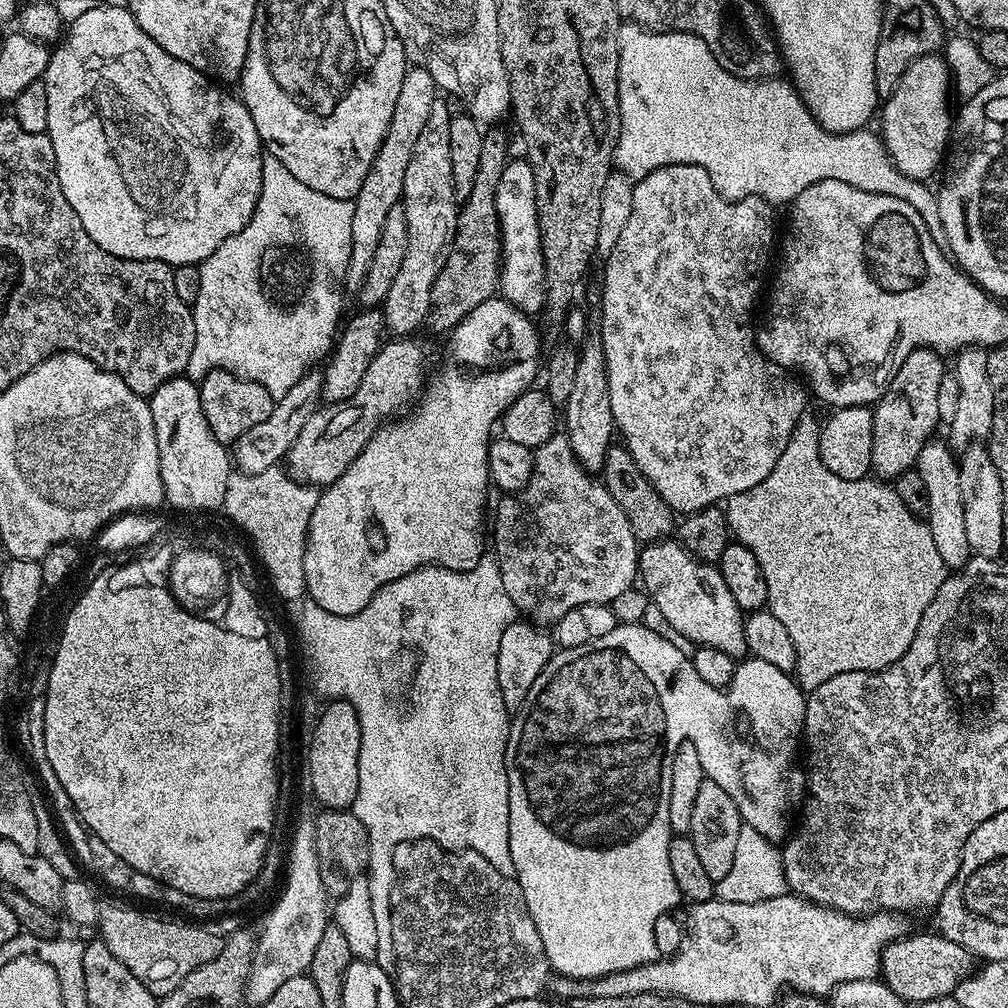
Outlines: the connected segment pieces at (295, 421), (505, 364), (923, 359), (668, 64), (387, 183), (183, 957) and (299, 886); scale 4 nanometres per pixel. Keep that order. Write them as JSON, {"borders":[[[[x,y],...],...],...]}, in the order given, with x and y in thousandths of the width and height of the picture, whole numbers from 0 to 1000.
{"borders":[[[[307,367],[292,381],[290,386],[270,402],[270,410],[264,419],[256,419],[256,423],[248,423],[240,435],[232,441],[232,460],[235,465],[244,470],[260,470],[260,466],[275,463],[285,453],[292,442],[292,435],[296,435],[300,423],[318,404],[317,392],[321,386],[321,369]]],[[[489,296],[474,304],[474,308],[468,308],[458,315],[458,319],[447,326],[443,334],[444,346],[440,349],[440,362],[437,365],[433,377],[426,376],[415,400],[408,411],[398,412],[388,419],[376,425],[363,438],[359,450],[347,458],[347,462],[330,480],[324,481],[317,488],[315,502],[308,510],[308,522],[306,523],[306,537],[304,538],[304,588],[309,598],[319,601],[319,605],[327,605],[327,609],[336,611],[350,611],[358,607],[367,597],[367,593],[379,581],[407,569],[411,565],[421,563],[424,560],[434,560],[446,565],[461,567],[470,565],[476,557],[481,555],[480,548],[480,499],[484,496],[484,484],[486,485],[486,473],[484,470],[484,442],[490,436],[488,424],[493,424],[494,418],[499,414],[500,408],[510,400],[515,393],[529,384],[532,372],[538,369],[538,349],[536,353],[536,333],[532,330],[532,321],[527,313],[519,310],[517,306],[510,305],[505,298]]],[[[909,345],[899,355],[899,359],[895,359],[895,363],[890,365],[887,375],[883,379],[883,383],[879,387],[879,391],[873,397],[869,398],[865,414],[867,415],[867,442],[865,443],[865,462],[868,471],[873,474],[888,474],[894,472],[897,468],[902,467],[908,461],[911,450],[915,446],[915,442],[920,437],[926,436],[929,421],[934,420],[933,412],[931,411],[931,383],[935,379],[935,375],[938,372],[938,365],[935,358],[934,350],[926,349],[924,345]]],[[[619,22],[615,25],[615,64],[613,65],[613,97],[615,98],[615,134],[611,136],[611,150],[609,163],[614,170],[623,175],[634,177],[653,169],[657,165],[666,163],[688,163],[696,165],[700,173],[704,173],[704,181],[708,181],[708,188],[716,192],[718,198],[735,198],[741,194],[754,194],[767,204],[785,203],[787,198],[800,188],[800,185],[808,185],[813,179],[830,179],[831,181],[843,181],[843,185],[851,185],[851,188],[863,188],[867,192],[883,192],[883,196],[895,196],[915,212],[915,220],[923,228],[927,240],[931,243],[938,241],[937,229],[935,228],[935,216],[931,208],[931,194],[928,189],[924,190],[922,185],[916,179],[904,179],[883,157],[878,149],[874,136],[868,130],[854,129],[852,131],[824,131],[815,126],[804,113],[804,109],[796,101],[796,97],[790,92],[789,86],[781,78],[763,77],[760,79],[737,79],[728,73],[724,73],[708,58],[704,46],[696,38],[680,32],[644,32],[642,28],[635,28],[632,24]]],[[[406,66],[399,77],[399,89],[395,89],[395,101],[391,103],[391,114],[387,117],[383,137],[379,137],[379,145],[373,150],[369,169],[363,173],[363,181],[359,181],[351,199],[351,216],[347,219],[349,247],[340,280],[340,285],[346,291],[356,291],[363,276],[363,268],[367,268],[371,248],[375,248],[375,236],[379,236],[379,224],[383,221],[383,215],[393,202],[398,201],[403,165],[407,165],[411,145],[415,142],[417,131],[423,126],[423,117],[427,117],[427,109],[433,98],[435,88],[431,77],[427,77],[422,67]]],[[[104,896],[99,902],[97,929],[103,934],[109,946],[145,978],[152,988],[162,990],[171,985],[196,958],[204,958],[211,950],[216,950],[222,941],[223,930],[201,921],[201,916],[187,911],[170,913],[167,909],[154,909],[127,897]]],[[[309,813],[300,814],[295,819],[294,826],[289,826],[284,868],[281,870],[280,879],[281,877],[282,882],[279,883],[274,898],[267,903],[266,910],[262,913],[262,922],[259,923],[258,929],[256,925],[253,930],[254,945],[250,947],[250,961],[242,983],[243,993],[247,997],[261,998],[272,986],[272,982],[276,982],[276,978],[288,974],[288,970],[296,970],[305,965],[308,954],[312,950],[312,941],[314,940],[315,934],[319,932],[319,927],[323,927],[323,919],[327,916],[327,909],[325,909],[327,890],[319,879],[319,863],[313,846],[313,819]]]]}

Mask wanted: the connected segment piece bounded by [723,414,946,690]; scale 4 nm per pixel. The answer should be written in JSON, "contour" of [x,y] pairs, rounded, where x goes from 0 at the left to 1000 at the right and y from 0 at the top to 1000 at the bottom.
{"contour":[[[805,411],[795,413],[780,446],[776,446],[776,454],[772,454],[772,462],[768,462],[768,466],[764,466],[762,473],[752,478],[752,482],[736,490],[728,490],[717,501],[722,515],[722,526],[729,539],[739,540],[744,546],[748,546],[748,554],[752,554],[752,562],[756,562],[762,586],[761,606],[766,607],[768,613],[772,613],[772,617],[776,617],[776,621],[780,621],[780,626],[784,629],[784,637],[790,646],[788,674],[798,685],[815,681],[815,677],[827,673],[827,669],[873,667],[891,657],[891,653],[899,649],[903,637],[907,637],[907,629],[915,617],[915,609],[919,609],[919,601],[927,597],[927,589],[931,589],[938,570],[935,550],[931,550],[931,542],[927,542],[927,534],[923,534],[920,519],[907,511],[899,502],[899,498],[895,498],[895,494],[891,494],[884,479],[874,478],[869,474],[840,476],[819,466],[813,453],[813,422],[814,418],[809,417]]]}

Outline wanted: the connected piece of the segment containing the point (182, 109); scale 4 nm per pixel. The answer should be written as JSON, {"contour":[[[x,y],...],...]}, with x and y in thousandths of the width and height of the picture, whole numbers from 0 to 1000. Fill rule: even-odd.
{"contour":[[[96,3],[85,10],[85,14],[73,18],[50,53],[42,78],[46,85],[46,102],[50,112],[46,133],[54,145],[58,181],[62,185],[62,192],[65,192],[65,200],[69,200],[73,212],[77,212],[77,220],[81,220],[85,232],[89,232],[89,236],[93,236],[101,248],[117,256],[160,258],[172,264],[197,264],[204,256],[208,256],[208,252],[212,252],[212,248],[216,248],[216,244],[220,244],[220,240],[224,240],[224,236],[236,232],[236,228],[248,220],[260,188],[260,161],[264,151],[241,98],[221,91],[218,88],[221,86],[192,69],[192,65],[185,65],[185,62],[177,62],[177,58],[165,54],[165,50],[161,50],[161,46],[157,46],[157,42],[153,42],[153,38],[149,38],[149,34],[145,34],[137,22],[133,22],[126,7],[120,5],[118,8],[115,4]]]}

